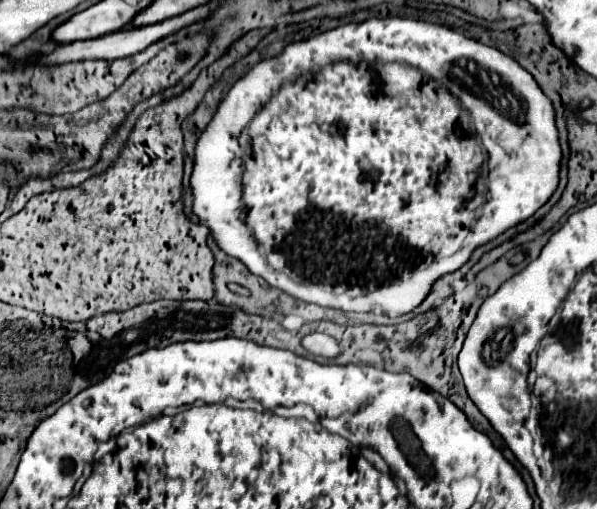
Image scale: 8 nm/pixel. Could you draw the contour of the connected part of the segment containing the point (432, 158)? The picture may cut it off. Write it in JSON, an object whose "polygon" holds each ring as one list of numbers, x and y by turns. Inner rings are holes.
{"polygon":[[401,17,367,19,359,25,353,25,353,23,343,25,333,31,311,37,307,41,291,43,285,47,285,51,281,55,277,55,273,59,265,59,265,61,257,63,255,67,251,67,251,71,231,87,231,91,227,93,225,101,221,101,221,105,217,107,215,117,211,119,211,123,207,125,207,129,203,131,203,135,197,141,197,147,195,147,195,169,191,175,193,211,199,219,207,221,207,227,211,229,217,245,227,255,243,261,251,273,263,277,269,285,279,287,281,291,285,291,301,301,307,301,307,297,311,297,311,285,319,285,319,305,321,307,333,307,333,309,343,309,343,311,371,311,375,307,381,307,381,313,403,315,403,313,409,313,413,307,417,307,427,297,431,285,441,275,459,269,469,259,469,253,477,245,487,243,489,239,497,237,505,229,531,217,555,191,555,187,559,183,559,161,561,161,561,147,559,147,557,129,555,129,555,121,553,121,551,101,543,95,543,91,539,89,535,79,515,59,503,55,501,51,497,51,493,47,487,47,473,39,467,39,465,35,455,33,441,25,415,21,415,19,401,19],[417,69,435,69,435,81,439,81,439,85,443,85,443,89,447,89,447,91,436,92,434,81,423,79,423,75],[315,71,319,71,319,73,313,75,311,81,303,81,303,77,307,77,307,73,315,73],[461,111,471,113,471,123,473,123,477,137,467,135,465,131,459,131,461,129,459,127],[501,117,505,119,505,123,499,121],[245,127,247,127,247,147,243,149,243,159,241,159,241,147,239,147,237,137,241,135,241,131],[239,177,243,177,243,193,241,193,243,219,239,213],[489,189,493,189,493,211,483,207,487,201],[255,239,261,245,261,251,265,255,259,253,259,245,255,245],[423,257,429,257,429,259,448,258,431,261,431,265,419,265,423,261],[403,269,411,269,411,273,403,273,403,277,399,277,399,273]]}

